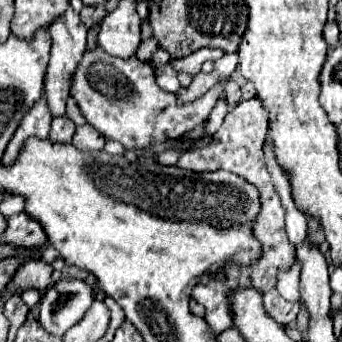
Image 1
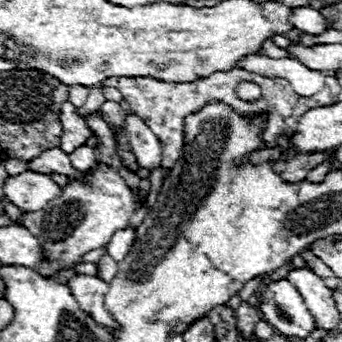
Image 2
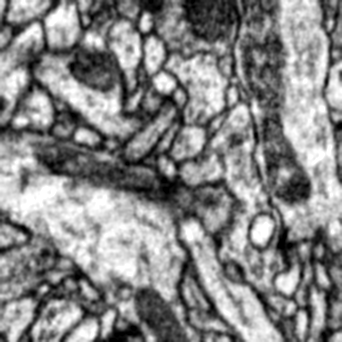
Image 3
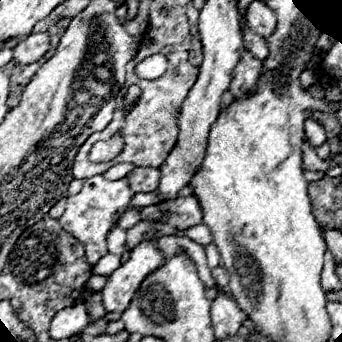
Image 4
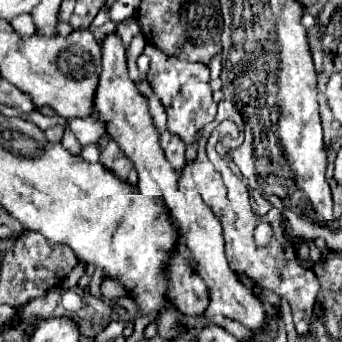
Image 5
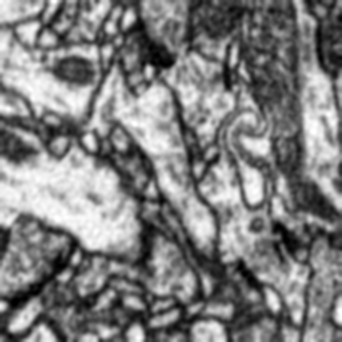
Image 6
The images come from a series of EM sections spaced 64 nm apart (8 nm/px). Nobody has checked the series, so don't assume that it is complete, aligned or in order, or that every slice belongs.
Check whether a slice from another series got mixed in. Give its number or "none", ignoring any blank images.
none

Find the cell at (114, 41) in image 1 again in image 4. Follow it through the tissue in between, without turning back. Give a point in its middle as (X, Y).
(117, 291)

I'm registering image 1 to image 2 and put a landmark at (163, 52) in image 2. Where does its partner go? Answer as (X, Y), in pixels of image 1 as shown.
(286, 138)

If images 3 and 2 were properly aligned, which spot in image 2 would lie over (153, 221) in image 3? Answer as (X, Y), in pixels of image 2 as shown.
(216, 199)

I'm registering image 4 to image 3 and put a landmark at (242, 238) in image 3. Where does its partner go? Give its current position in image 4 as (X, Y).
(166, 73)

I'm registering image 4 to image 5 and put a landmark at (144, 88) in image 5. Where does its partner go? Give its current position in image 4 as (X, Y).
(125, 242)

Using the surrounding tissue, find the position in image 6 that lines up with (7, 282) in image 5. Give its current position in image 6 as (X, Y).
(3, 273)

